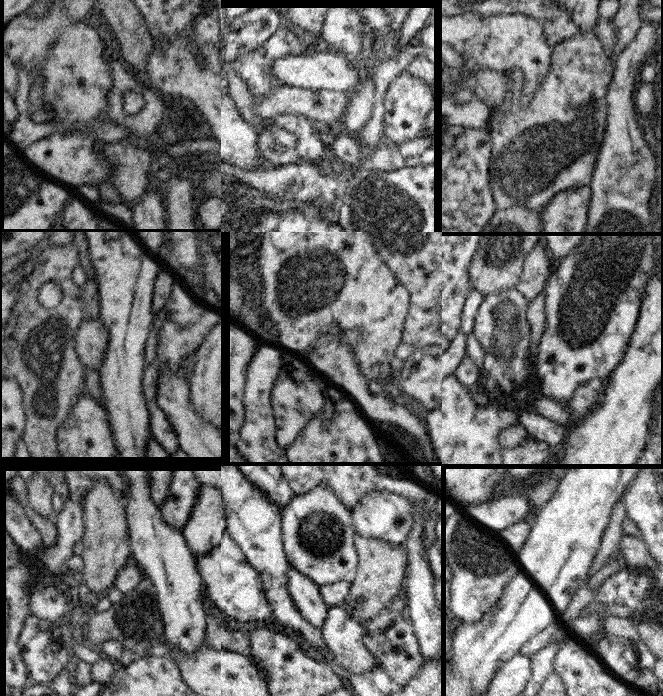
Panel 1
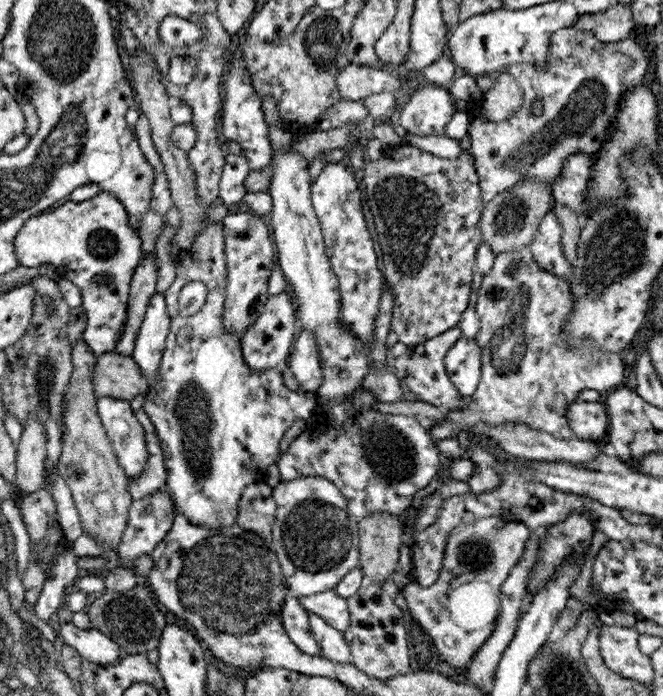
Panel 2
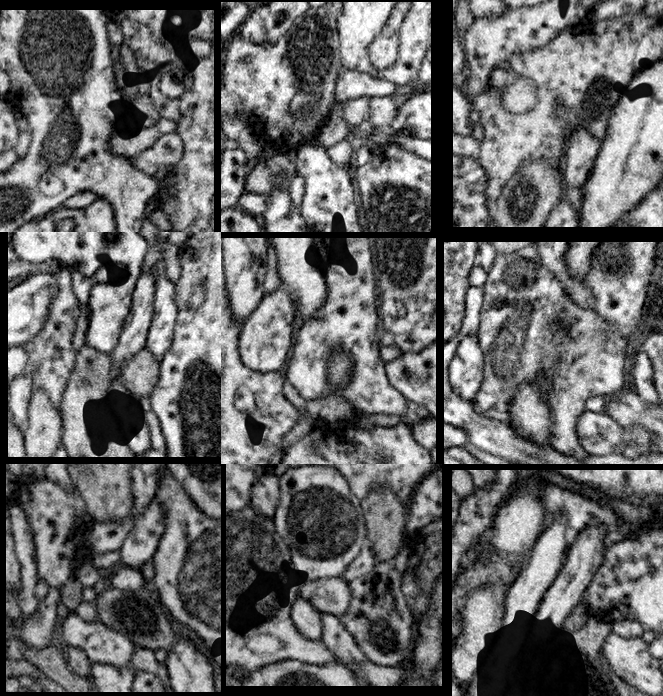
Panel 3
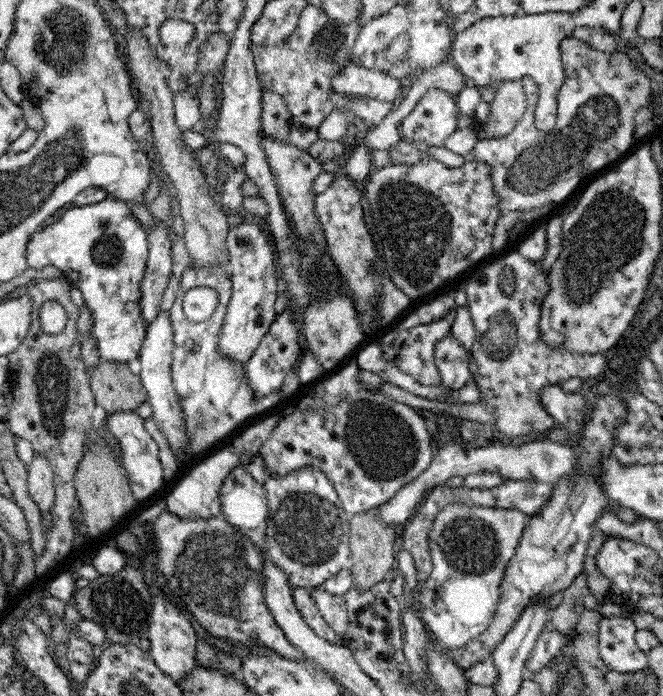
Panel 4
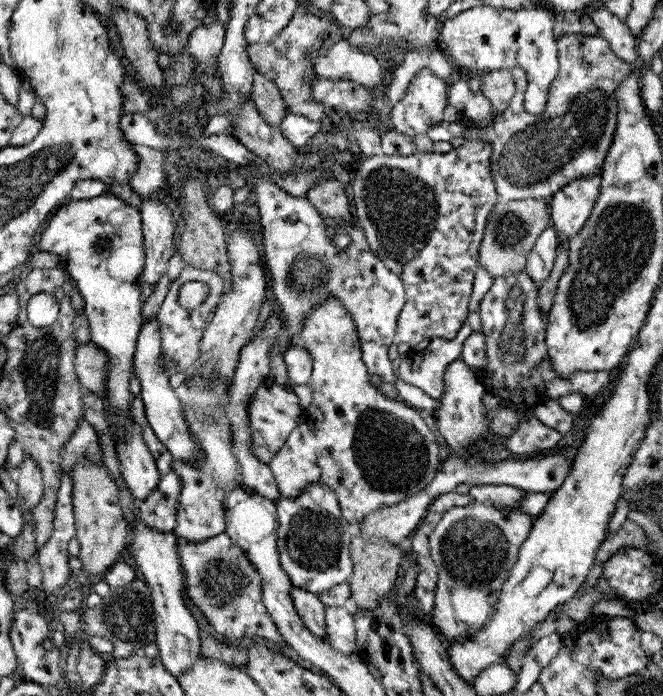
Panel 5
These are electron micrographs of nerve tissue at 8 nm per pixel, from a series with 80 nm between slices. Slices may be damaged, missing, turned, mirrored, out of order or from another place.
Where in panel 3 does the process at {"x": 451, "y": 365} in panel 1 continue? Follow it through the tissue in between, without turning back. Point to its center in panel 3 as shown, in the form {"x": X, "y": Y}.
{"x": 632, "y": 477}

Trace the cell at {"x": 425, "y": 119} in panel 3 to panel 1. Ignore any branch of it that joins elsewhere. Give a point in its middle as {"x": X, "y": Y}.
{"x": 409, "y": 100}

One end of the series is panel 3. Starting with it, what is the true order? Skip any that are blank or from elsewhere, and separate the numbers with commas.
3, 2, 4, 5, 1

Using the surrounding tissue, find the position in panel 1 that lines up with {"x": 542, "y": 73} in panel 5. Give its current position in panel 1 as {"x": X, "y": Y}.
{"x": 536, "y": 77}

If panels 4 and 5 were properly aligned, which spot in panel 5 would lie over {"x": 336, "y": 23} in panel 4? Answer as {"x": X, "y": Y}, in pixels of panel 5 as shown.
{"x": 332, "y": 17}

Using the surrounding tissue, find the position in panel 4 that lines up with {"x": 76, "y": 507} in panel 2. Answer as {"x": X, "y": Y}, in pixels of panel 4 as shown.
{"x": 89, "y": 524}

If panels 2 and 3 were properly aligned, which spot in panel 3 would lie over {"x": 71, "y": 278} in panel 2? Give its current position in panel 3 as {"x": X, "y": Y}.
{"x": 79, "y": 271}

